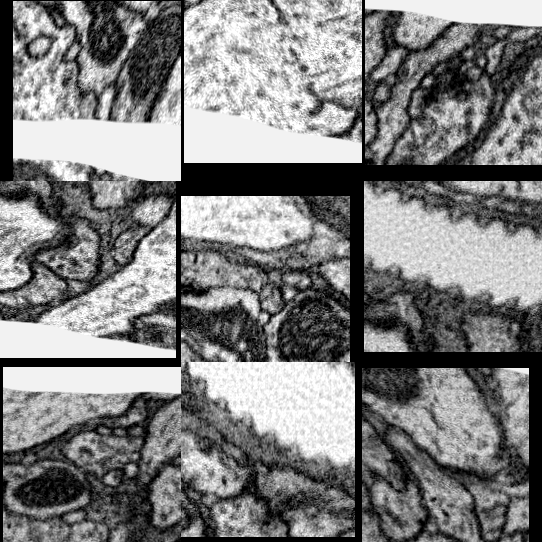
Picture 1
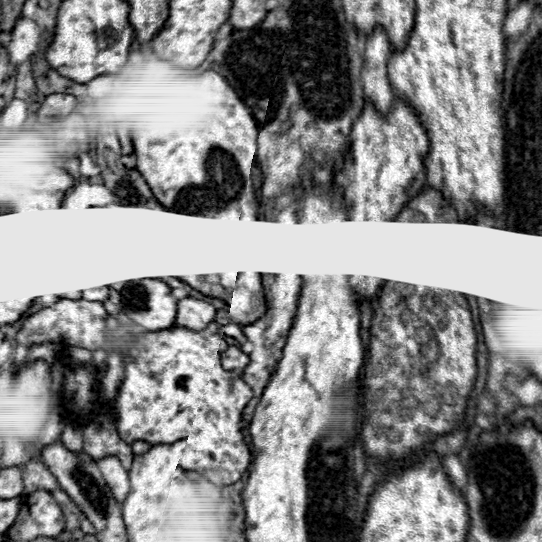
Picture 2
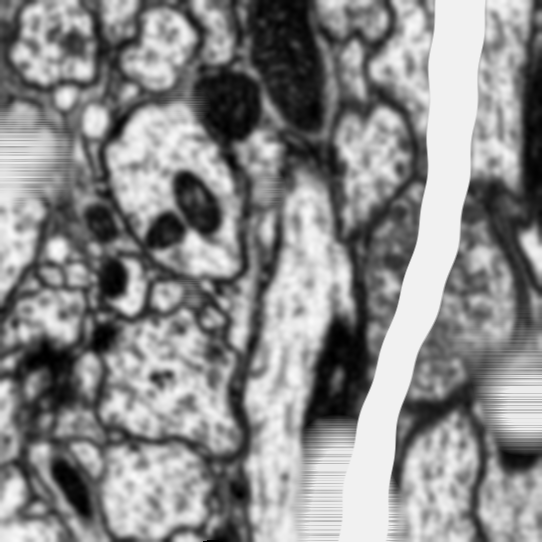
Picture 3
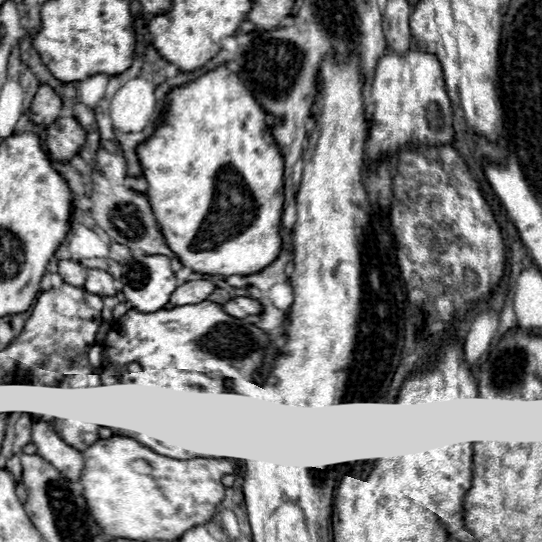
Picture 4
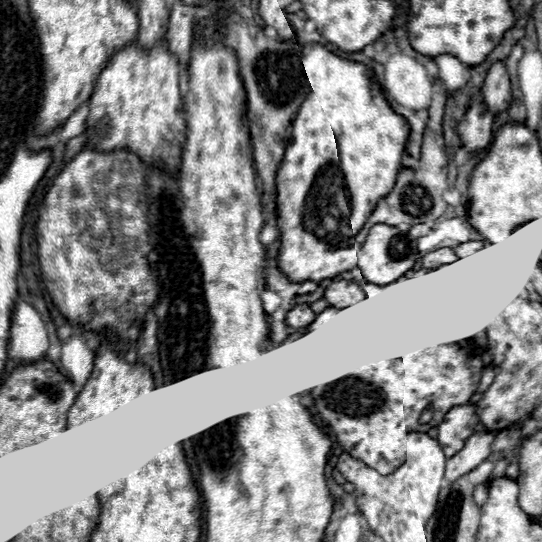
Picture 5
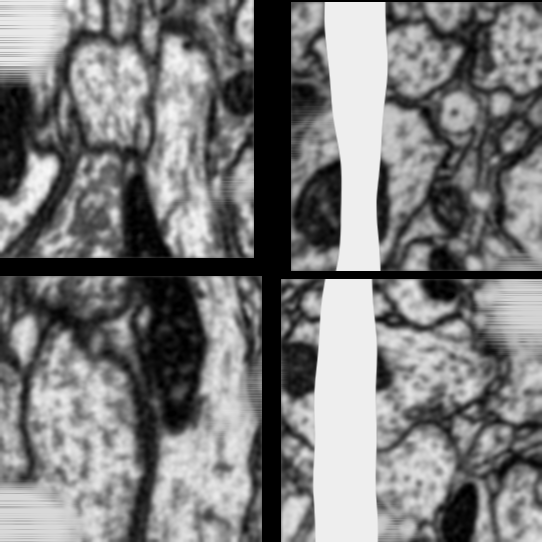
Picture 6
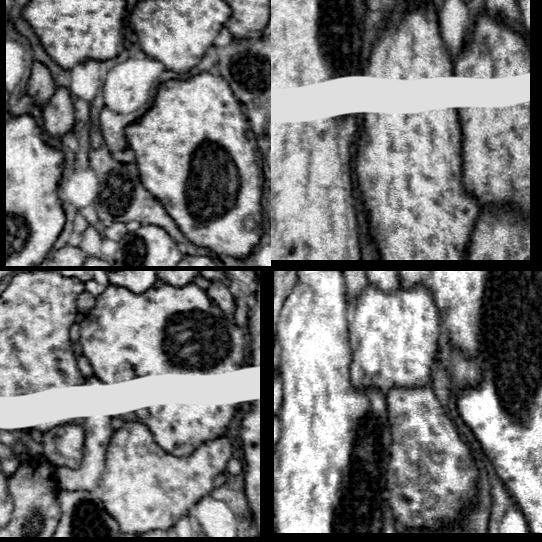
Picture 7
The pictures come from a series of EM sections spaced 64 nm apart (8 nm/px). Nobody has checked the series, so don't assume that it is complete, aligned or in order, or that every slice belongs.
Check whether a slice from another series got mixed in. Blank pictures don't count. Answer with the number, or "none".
1

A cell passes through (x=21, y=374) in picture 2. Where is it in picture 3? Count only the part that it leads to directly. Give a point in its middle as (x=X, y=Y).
(x=3, y=445)

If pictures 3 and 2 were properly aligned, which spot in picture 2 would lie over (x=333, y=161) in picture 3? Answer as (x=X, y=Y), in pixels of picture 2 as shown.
(x=350, y=147)

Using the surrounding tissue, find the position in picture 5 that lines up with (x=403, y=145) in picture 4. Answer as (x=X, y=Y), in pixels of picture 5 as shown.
(x=136, y=167)

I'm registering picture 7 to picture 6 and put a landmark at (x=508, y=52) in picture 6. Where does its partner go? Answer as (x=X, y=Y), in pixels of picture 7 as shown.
(x=88, y=21)

